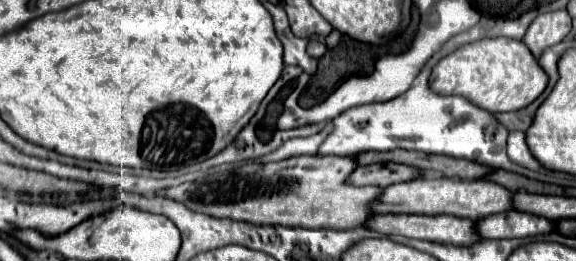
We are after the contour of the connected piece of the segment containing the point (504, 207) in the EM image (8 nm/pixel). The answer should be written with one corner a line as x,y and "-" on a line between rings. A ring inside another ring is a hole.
415,179
409,183
397,183
385,187
379,201
373,203
377,213
411,213
411,215
455,215
465,219
483,219
487,215
513,211
513,193
493,181
459,181
459,179

